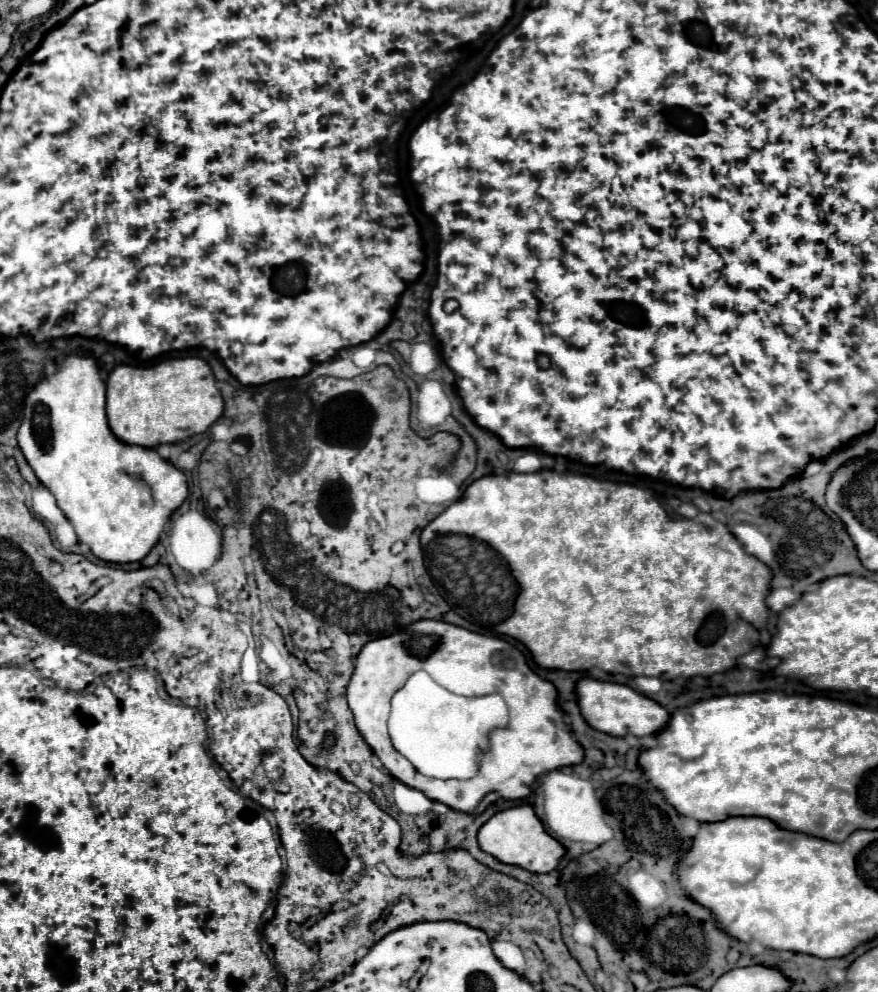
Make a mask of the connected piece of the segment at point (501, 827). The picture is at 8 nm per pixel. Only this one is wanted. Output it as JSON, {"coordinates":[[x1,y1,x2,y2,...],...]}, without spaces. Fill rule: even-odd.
{"coordinates":[[518,805,494,813,486,825,478,831,478,845,484,853,490,853,496,861,522,867,530,873,550,873,558,867,564,847,546,833,542,821,536,817,532,805]]}

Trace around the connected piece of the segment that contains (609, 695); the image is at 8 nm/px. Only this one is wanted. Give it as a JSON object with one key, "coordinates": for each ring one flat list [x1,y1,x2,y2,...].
{"coordinates":[[580,679,576,683,576,697,578,697,578,707,586,723,602,733,608,735,634,735,634,737,644,737,644,735,656,735,664,725,668,723,670,715,664,707,660,707,656,701,640,695,638,691,630,689,628,685,618,685,618,683,608,683,608,681,596,681,596,679]]}

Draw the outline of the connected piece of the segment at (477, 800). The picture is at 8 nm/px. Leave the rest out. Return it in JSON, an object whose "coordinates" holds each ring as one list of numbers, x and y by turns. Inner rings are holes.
{"coordinates":[[416,621,402,633,394,633,394,635,388,635,388,637,368,641,358,653,356,667,354,667,352,679,348,683,348,705,354,713,356,727,358,727,360,735,372,747,374,755,382,761,382,765,390,771,390,775,394,779,398,779,400,783,404,783,412,789,422,791,432,801,444,803,444,805,448,805,456,811,464,811,464,813,482,813,490,803,494,803,500,797,502,799,524,799,524,797,530,795,532,785,540,775,544,775,548,771,556,771,556,769,566,767,566,765,578,765,584,757,582,747,578,745,578,741,570,733,568,725,564,723,564,713,560,711,560,707,556,703,554,685,550,681,540,679,526,665,524,655,514,645,510,645,508,641,504,641,500,636,468,631,464,627,450,625,446,621],[420,669,434,675,434,681,438,685,442,685,444,689,448,689,456,695,480,697,480,695,488,695,488,693,498,693,498,695,504,697,504,701,508,705,510,723,508,723,506,729,496,729,496,731,490,733,490,751,480,759,480,771,472,779,442,781,442,779,426,777,426,775,414,771,412,763,406,757,402,757,390,743,388,729,386,729,386,721,388,721,388,715,390,715,388,713,390,711,390,699,406,683,406,679,412,673,420,671]]}

